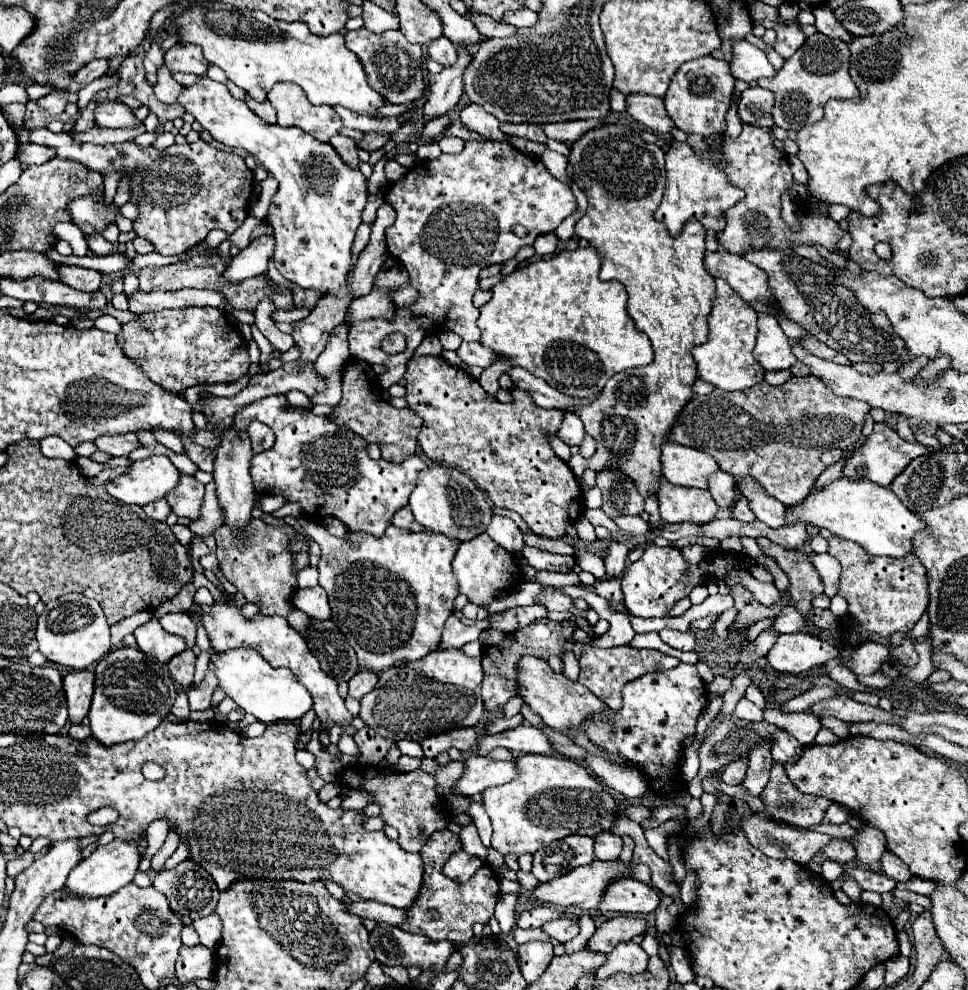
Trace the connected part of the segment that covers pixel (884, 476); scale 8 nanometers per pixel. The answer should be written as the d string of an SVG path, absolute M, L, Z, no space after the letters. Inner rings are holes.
M874 423L874 431L868 437L868 443L864 447L860 447L848 461L846 467L842 469L842 477L846 479L868 479L872 483L878 483L882 487L890 487L892 481L906 469L906 465L920 457L920 455L928 455L928 453L938 453L940 450L933 447L926 447L922 443L906 443L904 439L898 437L898 433L888 427L886 423Z

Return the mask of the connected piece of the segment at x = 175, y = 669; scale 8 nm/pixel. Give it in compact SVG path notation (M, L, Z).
M186 649L186 651L178 653L174 659L168 661L168 669L170 669L172 679L178 685L186 685L186 687L192 685L194 665L196 665L196 655L192 653L192 649Z

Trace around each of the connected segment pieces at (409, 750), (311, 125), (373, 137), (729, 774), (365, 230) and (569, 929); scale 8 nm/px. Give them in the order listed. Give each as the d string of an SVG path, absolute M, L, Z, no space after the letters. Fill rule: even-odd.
M398 741L396 745L398 745L398 749L400 749L404 755L408 755L408 757L416 757L416 759L422 759L422 757L424 757L420 743L412 743L412 741Z
M292 83L274 85L268 101L276 109L282 127L300 127L320 141L330 141L342 129L342 121L332 107L312 105L304 91Z
M366 133L364 139L358 141L358 147L366 149L366 151L376 151L376 149L380 149L388 139L390 139L390 135L382 135L382 133Z
M738 759L736 763L730 763L730 765L722 771L722 781L728 783L728 785L740 785L742 779L744 779L746 767L748 767L748 761L746 761L746 759Z
M362 223L362 225L358 227L358 233L356 233L356 239L354 239L354 247L352 247L354 257L358 257L358 255L360 255L360 251L366 247L368 237L370 237L370 229L372 229L372 225L370 225L370 223Z
M554 919L554 921L548 921L544 923L542 927L552 939L558 939L560 943L566 943L570 939L574 939L580 929L578 929L578 923L576 921L568 921L568 919Z

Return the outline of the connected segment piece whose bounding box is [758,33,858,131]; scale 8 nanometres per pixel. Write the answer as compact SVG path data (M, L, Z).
M822 33L810 35L804 45L784 61L776 77L760 79L758 85L776 95L772 111L774 123L786 131L800 131L804 125L816 123L822 117L822 107L830 99L858 97L858 87L850 77L850 45L840 39L830 39Z

